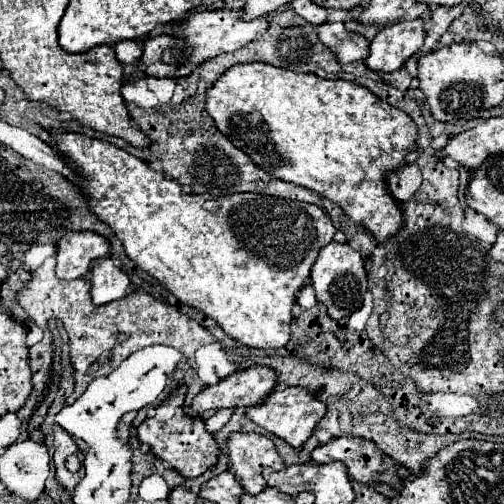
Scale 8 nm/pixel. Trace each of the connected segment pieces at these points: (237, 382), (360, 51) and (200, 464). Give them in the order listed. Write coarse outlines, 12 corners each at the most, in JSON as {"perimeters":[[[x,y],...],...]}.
{"perimeters":[[[252,365],[190,403],[192,413],[260,403],[276,385],[270,367]],[[344,23],[318,27],[320,41],[340,63],[366,61],[370,41]],[[184,385],[136,431],[182,477],[216,463],[200,417],[182,411]]]}

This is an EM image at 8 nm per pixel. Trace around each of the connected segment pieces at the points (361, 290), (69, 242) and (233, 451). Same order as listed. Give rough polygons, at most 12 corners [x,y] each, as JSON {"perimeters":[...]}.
{"perimeters":[[[328,243],[312,267],[316,299],[332,319],[368,291],[360,253]],[[68,233],[58,241],[56,277],[88,273],[90,261],[106,257],[98,233]],[[232,433],[228,471],[246,493],[258,495],[262,469],[282,471],[272,441]]]}

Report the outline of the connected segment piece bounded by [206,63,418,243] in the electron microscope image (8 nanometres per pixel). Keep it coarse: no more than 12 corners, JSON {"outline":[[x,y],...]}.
{"outline":[[248,63],[208,89],[260,169],[386,243],[418,127],[342,79]]}

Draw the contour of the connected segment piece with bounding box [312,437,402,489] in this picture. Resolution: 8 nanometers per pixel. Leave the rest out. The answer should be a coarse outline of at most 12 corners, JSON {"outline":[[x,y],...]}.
{"outline":[[334,437],[312,461],[346,465],[360,483],[400,489],[394,461],[374,441]]}

